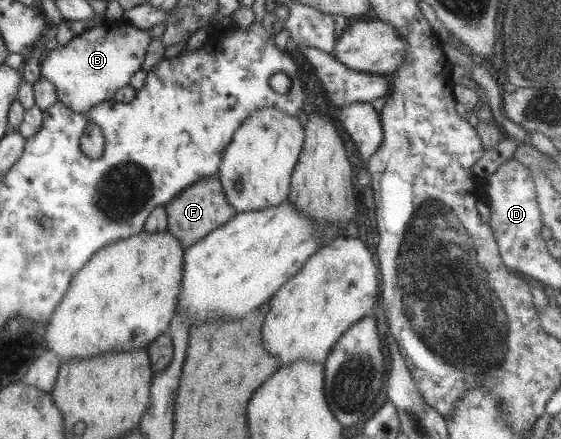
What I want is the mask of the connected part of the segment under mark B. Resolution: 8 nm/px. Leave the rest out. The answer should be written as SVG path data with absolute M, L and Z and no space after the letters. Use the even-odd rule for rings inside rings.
M109 18L88 30L83 28L80 34L74 35L71 41L62 46L50 45L39 60L39 76L55 87L56 101L71 111L87 113L98 103L106 99L113 99L118 89L129 84L131 75L141 69L150 39L147 30L131 27L125 19Z

